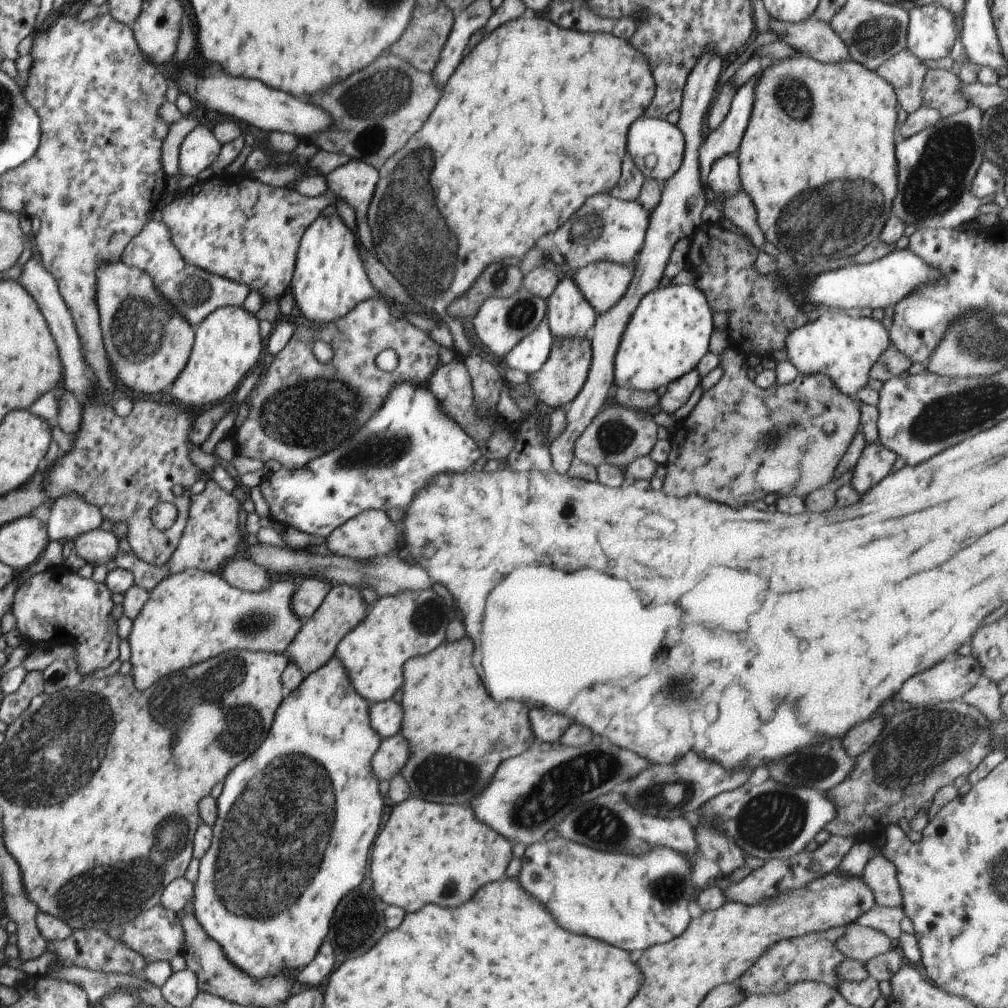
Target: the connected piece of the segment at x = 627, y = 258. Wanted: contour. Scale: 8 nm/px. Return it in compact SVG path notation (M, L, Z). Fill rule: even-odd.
M598 193L588 197L578 212L575 212L553 236L554 244L562 253L568 268L578 270L598 261L630 264L637 258L645 241L651 216L638 201L623 201L609 193Z

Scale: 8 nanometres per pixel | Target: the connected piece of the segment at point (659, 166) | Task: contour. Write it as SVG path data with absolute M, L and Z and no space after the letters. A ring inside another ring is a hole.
M642 115L630 125L627 132L627 152L645 178L654 179L659 184L664 184L676 174L683 161L684 151L685 138L683 132L677 125L671 124L666 119L651 119Z

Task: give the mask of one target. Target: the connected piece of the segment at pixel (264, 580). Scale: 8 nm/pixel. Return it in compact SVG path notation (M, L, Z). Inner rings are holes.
M244 556L226 564L218 574L234 587L246 591L261 591L271 585L270 574Z

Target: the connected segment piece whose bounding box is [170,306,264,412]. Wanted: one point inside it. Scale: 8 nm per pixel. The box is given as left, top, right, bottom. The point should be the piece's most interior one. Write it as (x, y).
(229, 345)

